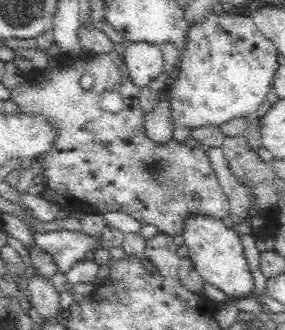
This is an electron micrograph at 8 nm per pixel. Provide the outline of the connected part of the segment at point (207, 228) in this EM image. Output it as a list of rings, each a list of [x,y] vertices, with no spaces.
[[[199,216],[188,218],[184,224],[184,245],[188,250],[188,258],[192,261],[196,272],[202,280],[214,284],[218,290],[222,290],[230,300],[248,298],[254,292],[254,279],[239,238],[227,221],[223,219],[206,218]]]

